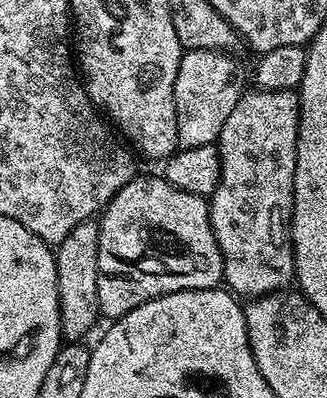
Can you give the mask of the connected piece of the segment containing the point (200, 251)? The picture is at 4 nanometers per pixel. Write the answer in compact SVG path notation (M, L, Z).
M135 175L102 209L98 223L98 311L111 321L149 300L173 292L216 288L223 283L222 251L210 225L207 197L176 190L161 175Z

